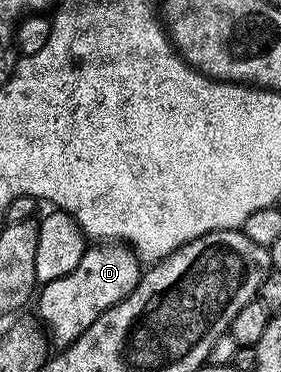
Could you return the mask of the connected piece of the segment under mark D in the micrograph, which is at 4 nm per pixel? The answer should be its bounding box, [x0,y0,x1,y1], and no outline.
[39,244,142,347]

